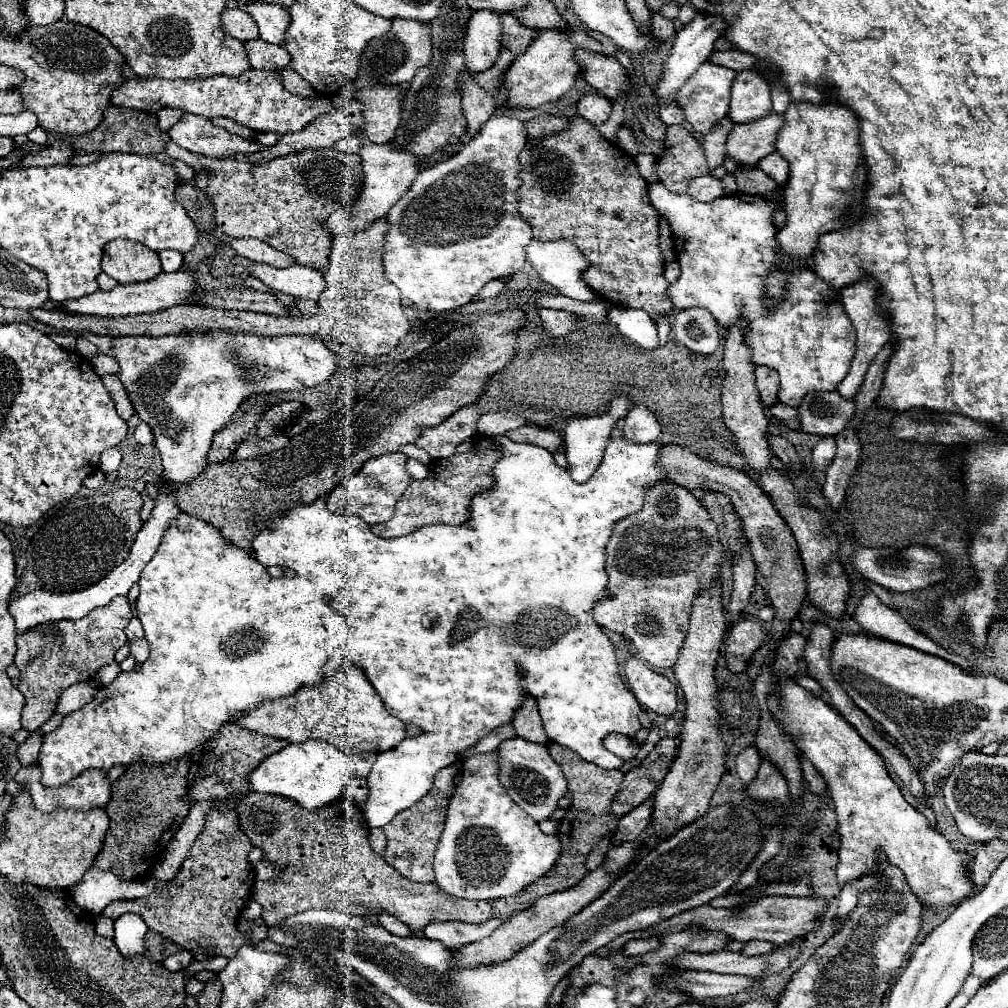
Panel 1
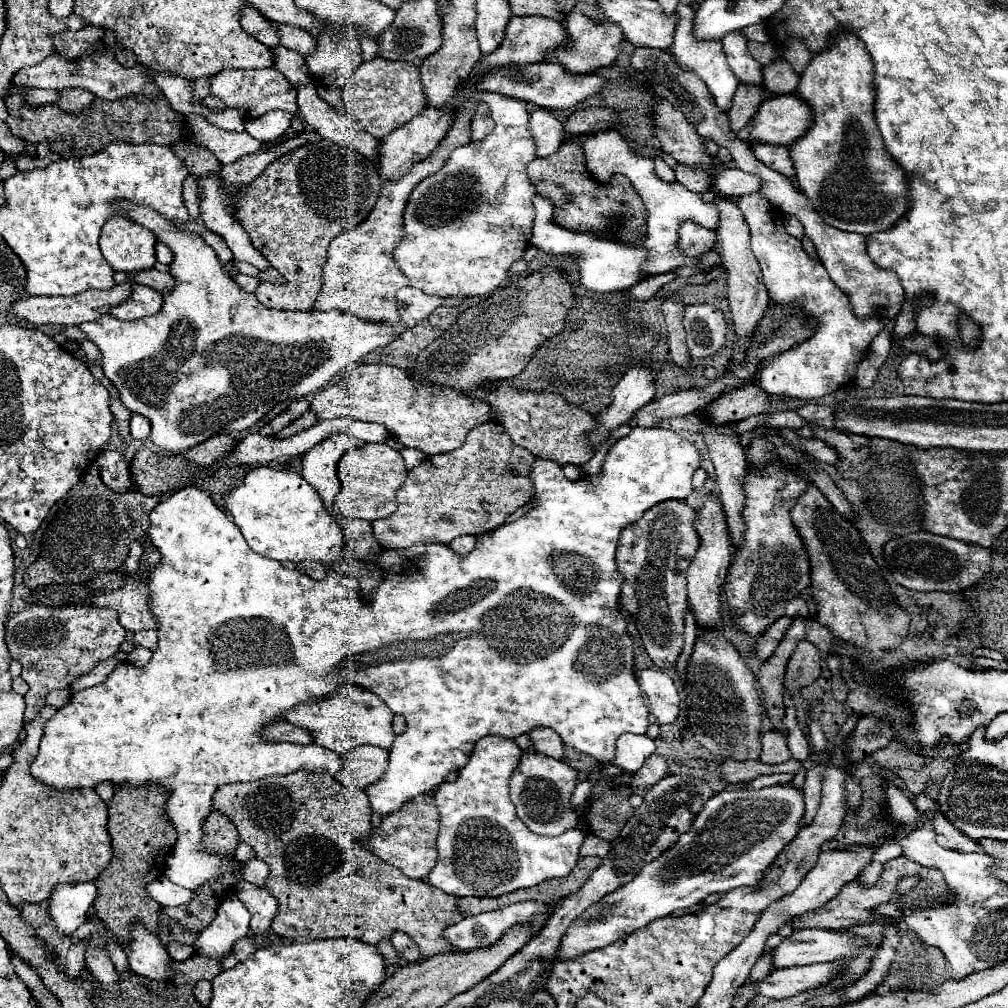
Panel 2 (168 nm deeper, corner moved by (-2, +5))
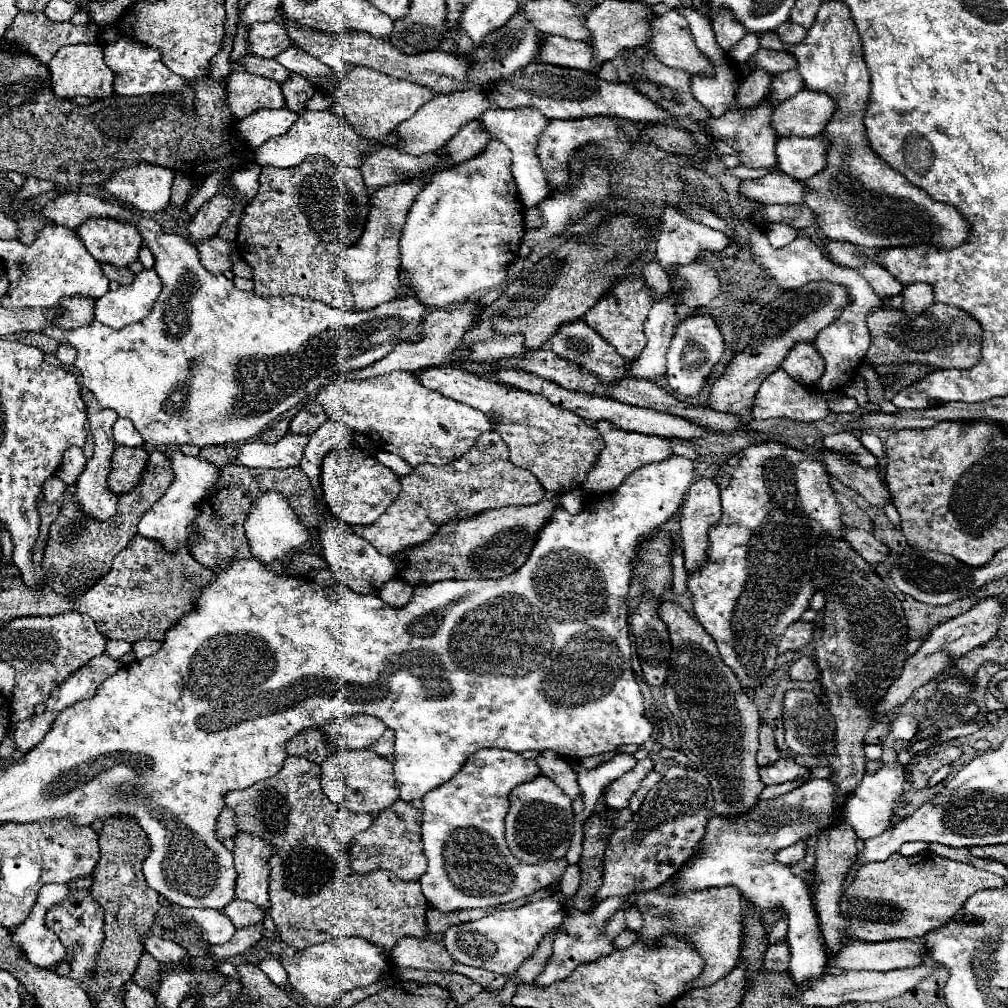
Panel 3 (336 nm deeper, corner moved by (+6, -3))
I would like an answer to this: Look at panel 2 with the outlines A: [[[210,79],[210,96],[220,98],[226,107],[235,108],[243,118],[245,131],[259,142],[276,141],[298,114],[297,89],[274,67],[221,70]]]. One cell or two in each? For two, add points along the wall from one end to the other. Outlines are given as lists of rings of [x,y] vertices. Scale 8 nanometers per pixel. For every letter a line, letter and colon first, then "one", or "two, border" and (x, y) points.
A: two, border (294, 115), (290, 111), (273, 109), (259, 117), (252, 117), (244, 121)

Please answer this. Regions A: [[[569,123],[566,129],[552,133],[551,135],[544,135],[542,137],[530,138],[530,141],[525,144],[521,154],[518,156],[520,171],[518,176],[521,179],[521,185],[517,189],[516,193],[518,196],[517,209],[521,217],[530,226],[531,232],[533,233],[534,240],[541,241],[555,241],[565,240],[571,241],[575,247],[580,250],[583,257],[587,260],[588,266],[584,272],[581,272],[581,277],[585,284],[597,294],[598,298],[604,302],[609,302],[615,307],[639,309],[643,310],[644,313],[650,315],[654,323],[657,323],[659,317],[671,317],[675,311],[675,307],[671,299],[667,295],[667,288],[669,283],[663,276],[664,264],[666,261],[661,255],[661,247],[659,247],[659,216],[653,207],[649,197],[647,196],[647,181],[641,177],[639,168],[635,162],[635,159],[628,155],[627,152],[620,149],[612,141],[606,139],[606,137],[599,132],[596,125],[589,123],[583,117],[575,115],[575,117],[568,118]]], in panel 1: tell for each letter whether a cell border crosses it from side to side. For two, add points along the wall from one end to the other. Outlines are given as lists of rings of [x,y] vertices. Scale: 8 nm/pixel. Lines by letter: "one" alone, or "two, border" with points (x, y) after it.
A: one

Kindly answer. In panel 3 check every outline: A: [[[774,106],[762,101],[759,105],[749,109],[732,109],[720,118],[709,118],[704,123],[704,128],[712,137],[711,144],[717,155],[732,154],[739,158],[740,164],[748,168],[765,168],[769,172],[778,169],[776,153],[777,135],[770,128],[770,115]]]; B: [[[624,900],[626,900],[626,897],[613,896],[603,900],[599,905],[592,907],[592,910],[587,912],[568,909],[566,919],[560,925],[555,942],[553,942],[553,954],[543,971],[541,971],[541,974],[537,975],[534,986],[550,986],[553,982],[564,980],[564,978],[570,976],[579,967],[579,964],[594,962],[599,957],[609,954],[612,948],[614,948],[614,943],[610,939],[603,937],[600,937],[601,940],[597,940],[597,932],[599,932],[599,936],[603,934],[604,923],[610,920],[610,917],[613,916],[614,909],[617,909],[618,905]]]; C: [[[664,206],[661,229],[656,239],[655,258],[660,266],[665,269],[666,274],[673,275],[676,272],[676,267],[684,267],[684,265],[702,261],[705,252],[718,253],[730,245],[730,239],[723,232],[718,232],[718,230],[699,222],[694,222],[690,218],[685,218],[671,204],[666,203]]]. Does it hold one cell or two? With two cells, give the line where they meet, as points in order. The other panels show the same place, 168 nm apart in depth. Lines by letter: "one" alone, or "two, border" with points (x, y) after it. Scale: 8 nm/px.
A: one
B: one
C: one

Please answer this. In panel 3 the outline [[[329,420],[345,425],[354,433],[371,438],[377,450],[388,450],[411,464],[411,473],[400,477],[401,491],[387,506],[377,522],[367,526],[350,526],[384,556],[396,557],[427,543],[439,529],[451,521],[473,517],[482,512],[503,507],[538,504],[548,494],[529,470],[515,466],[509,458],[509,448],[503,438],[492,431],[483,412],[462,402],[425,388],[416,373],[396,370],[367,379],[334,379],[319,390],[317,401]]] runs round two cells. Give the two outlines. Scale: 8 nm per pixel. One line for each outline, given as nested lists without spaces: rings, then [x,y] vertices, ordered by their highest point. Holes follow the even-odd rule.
[[[396,370],[367,379],[334,379],[319,390],[317,401],[329,420],[371,438],[377,450],[388,450],[411,464],[443,466],[469,452],[478,436],[492,431],[483,412],[425,388],[416,373]]]
[[[494,431],[483,432],[469,452],[457,460],[443,466],[428,463],[414,466],[411,473],[400,477],[400,485],[399,495],[377,522],[367,526],[348,525],[381,554],[394,558],[427,543],[451,521],[503,507],[538,504],[548,496],[533,473],[511,463],[507,444]]]

